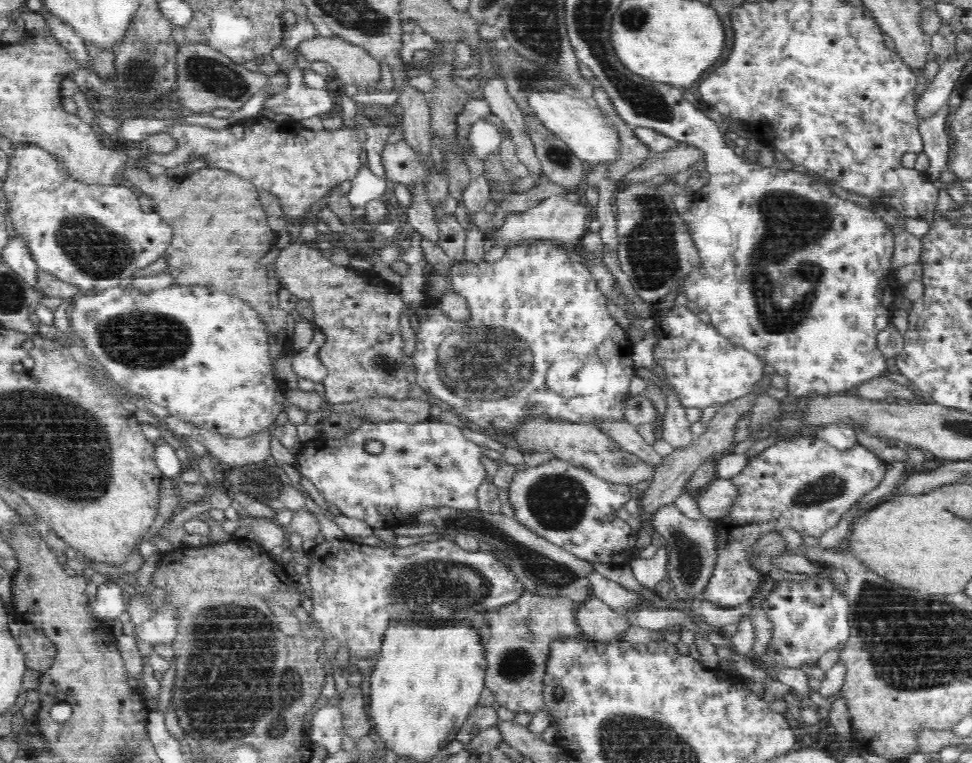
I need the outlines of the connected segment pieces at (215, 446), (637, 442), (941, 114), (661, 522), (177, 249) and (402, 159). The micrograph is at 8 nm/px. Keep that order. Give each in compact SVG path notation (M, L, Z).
M170 416L161 421L170 434L202 443L218 462L228 468L261 462L271 456L270 428L246 438L224 437Z
M623 420L597 421L593 425L607 434L622 449L638 456L650 467L656 469L663 464L664 457L658 455L652 445L646 444L638 434L637 426L632 426Z
M946 104L931 117L919 120L919 133L924 141L923 151L930 161L930 166L924 171L924 175L932 183L938 180L940 172L947 168L950 142L945 127L950 112Z
M674 503L658 508L651 516L647 528L668 548L667 579L672 580L674 586L672 596L684 600L700 597L708 586L708 578L716 566L717 523L704 516L691 520L678 511Z
M134 156L131 160L129 166L130 168L125 172L125 178L132 182L139 191L139 195L144 195L150 198L152 208L158 212L158 214L164 219L164 222L167 222L173 228L173 237L170 243L170 246L167 248L167 251L164 253L165 258L167 259L167 267L164 269L165 272L174 277L173 283L180 284L182 280L192 280L192 284L198 284L198 286L204 286L208 284L208 286L212 286L214 290L224 290L224 292L228 294L232 294L232 296L236 296L244 301L248 301L250 307L258 312L260 315L260 319L264 321L266 324L266 332L268 332L268 351L270 353L270 358L272 359L273 364L275 361L281 357L282 355L286 355L292 351L293 355L297 354L296 348L294 347L294 342L292 342L292 337L296 327L295 315L290 314L289 312L284 311L283 308L280 308L278 304L278 296L279 289L283 288L280 284L280 280L277 275L274 275L267 265L262 265L260 263L260 258L266 256L270 249L272 249L275 245L274 241L274 231L270 229L268 226L268 220L266 219L267 215L262 209L262 205L260 201L257 200L256 191L252 193L252 186L243 178L240 178L238 175L233 174L232 172L221 170L220 168L201 168L196 172L192 172L192 174L186 174L183 178L170 178L167 174L161 174L157 177L154 177L148 173L147 169L141 167L141 162L143 158L140 156Z
M408 141L386 143L381 153L381 163L385 168L388 182L399 182L404 187L412 187L418 182L428 182L428 169L422 163L418 152L412 150Z

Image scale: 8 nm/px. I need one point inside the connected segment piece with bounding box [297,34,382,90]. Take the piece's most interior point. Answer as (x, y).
(355, 67)

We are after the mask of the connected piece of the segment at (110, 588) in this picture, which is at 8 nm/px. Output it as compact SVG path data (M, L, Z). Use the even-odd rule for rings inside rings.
M106 581L97 587L96 594L90 596L92 614L108 621L119 618L120 614L127 610L122 590L123 586L120 583L111 581Z

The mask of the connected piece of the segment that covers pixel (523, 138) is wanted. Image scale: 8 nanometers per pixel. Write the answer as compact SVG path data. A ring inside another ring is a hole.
M496 74L494 78L490 78L483 86L483 93L491 112L504 121L505 128L516 145L520 162L527 166L530 174L541 174L542 165L535 154L533 142L526 133L523 111L508 92L503 76Z

